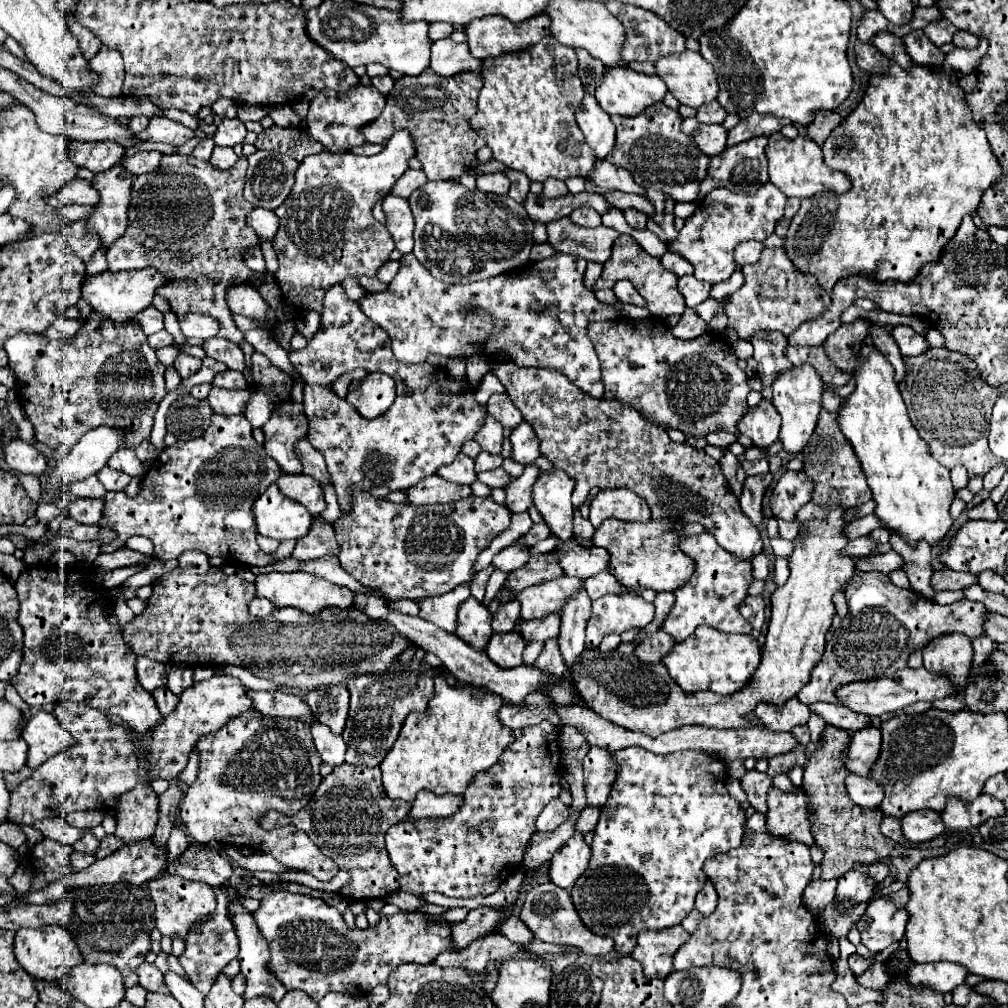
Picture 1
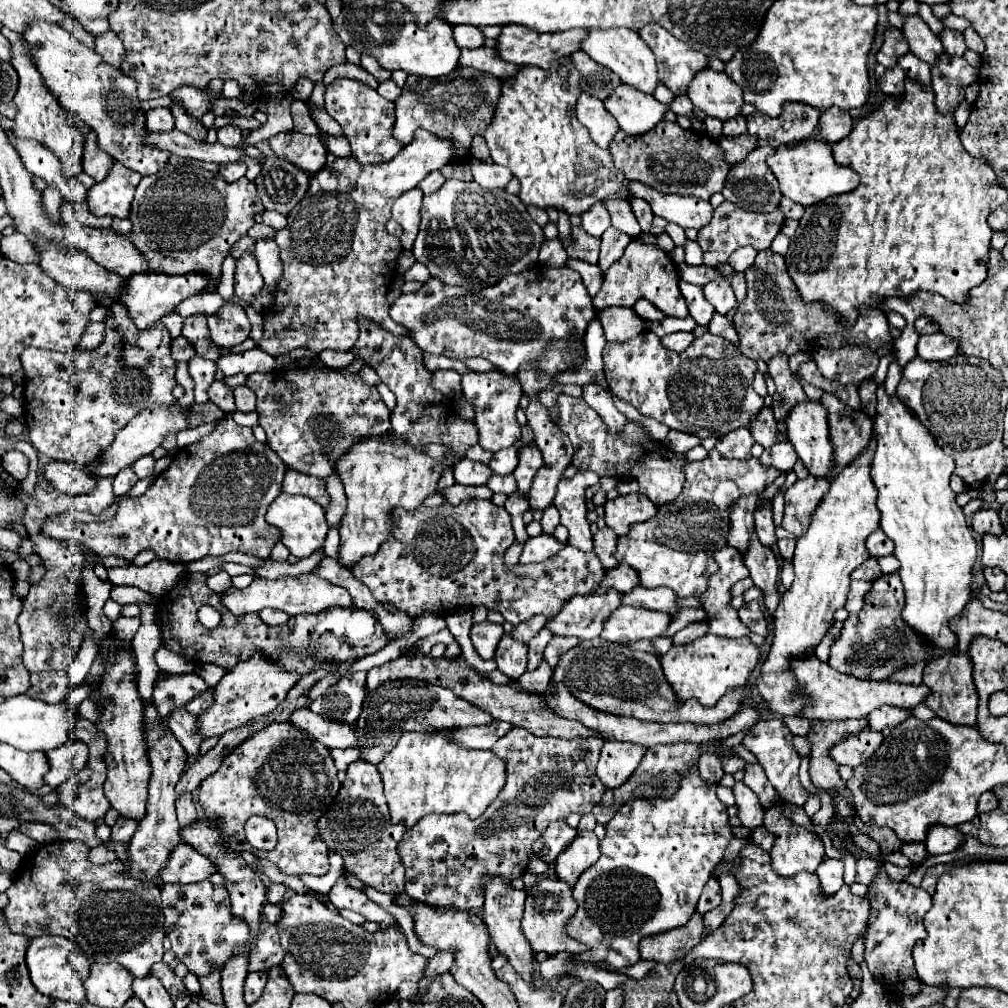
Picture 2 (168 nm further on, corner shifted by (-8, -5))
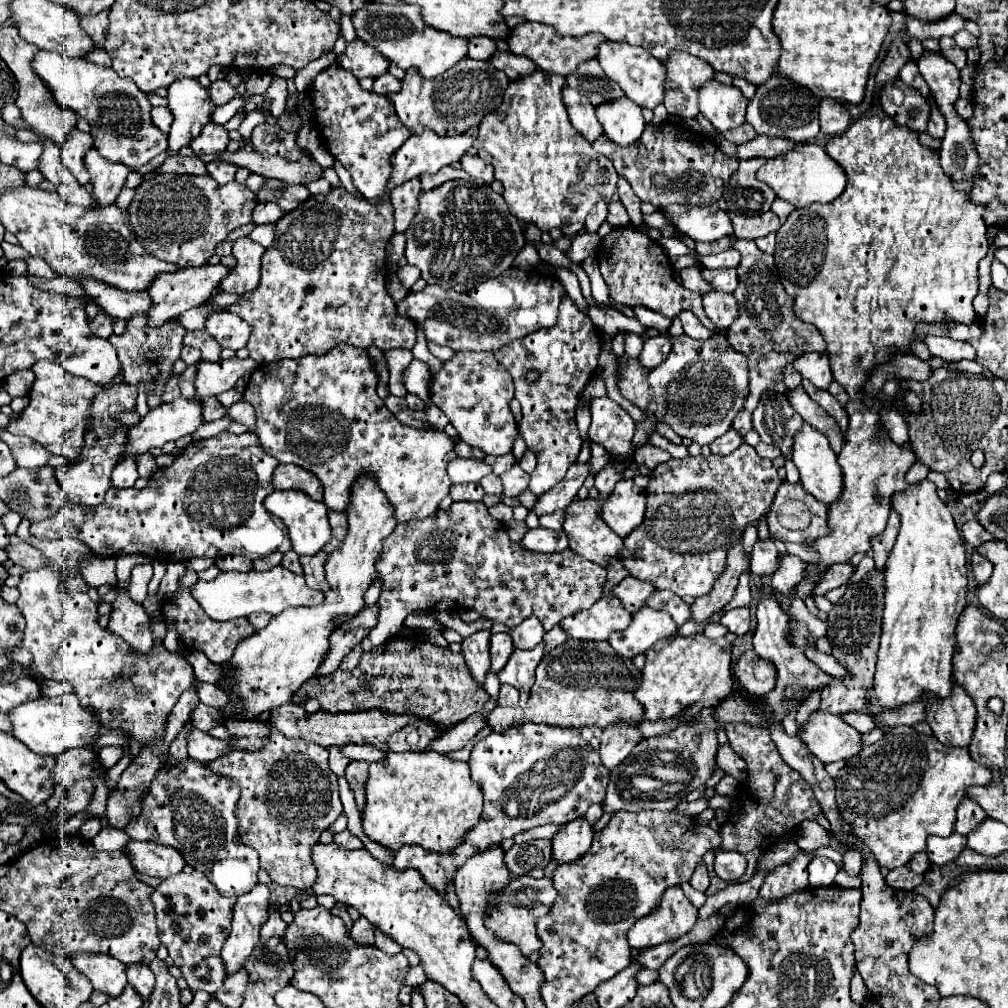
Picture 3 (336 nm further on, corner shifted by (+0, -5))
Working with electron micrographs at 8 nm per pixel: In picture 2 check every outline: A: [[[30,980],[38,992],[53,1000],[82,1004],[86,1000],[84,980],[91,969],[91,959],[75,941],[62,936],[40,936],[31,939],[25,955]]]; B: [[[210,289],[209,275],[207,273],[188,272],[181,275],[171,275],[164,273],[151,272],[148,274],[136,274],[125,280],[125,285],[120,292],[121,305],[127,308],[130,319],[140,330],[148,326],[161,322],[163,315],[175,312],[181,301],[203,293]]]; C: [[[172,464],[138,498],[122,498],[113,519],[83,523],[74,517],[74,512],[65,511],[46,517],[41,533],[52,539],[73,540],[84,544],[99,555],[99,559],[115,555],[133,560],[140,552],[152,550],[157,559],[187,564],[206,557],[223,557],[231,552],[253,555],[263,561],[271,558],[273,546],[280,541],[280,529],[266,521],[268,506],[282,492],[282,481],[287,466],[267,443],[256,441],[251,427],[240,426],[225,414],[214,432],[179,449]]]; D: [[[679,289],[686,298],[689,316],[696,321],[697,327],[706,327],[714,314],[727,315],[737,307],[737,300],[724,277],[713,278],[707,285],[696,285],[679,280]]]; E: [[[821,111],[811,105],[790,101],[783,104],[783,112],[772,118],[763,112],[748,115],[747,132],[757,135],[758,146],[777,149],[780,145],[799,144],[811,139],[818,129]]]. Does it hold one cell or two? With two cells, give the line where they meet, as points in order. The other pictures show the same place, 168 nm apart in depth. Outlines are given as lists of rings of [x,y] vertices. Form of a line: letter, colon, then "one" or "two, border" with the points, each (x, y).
A: one
B: one
C: one
D: two, border (703, 286), (703, 296), (710, 303), (715, 313)
E: one

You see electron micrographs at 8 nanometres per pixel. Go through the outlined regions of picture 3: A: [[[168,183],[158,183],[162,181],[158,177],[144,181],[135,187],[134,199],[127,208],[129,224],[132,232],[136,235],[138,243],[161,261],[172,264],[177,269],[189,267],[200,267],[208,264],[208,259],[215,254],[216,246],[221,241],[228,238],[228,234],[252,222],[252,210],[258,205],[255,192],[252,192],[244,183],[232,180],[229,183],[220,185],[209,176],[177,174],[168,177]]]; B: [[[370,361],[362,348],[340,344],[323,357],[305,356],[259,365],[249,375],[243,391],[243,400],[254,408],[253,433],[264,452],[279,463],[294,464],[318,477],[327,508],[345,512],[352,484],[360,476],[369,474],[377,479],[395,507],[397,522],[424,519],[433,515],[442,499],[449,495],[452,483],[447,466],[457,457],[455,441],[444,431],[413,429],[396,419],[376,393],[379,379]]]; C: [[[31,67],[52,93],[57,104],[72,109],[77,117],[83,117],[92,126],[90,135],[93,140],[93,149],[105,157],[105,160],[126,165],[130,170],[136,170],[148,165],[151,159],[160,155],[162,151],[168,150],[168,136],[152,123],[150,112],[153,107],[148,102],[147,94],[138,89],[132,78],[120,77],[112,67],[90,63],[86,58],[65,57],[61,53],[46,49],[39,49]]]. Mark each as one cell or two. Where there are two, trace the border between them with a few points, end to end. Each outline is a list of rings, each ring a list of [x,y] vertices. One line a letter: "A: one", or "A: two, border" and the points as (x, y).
A: one
B: one
C: one

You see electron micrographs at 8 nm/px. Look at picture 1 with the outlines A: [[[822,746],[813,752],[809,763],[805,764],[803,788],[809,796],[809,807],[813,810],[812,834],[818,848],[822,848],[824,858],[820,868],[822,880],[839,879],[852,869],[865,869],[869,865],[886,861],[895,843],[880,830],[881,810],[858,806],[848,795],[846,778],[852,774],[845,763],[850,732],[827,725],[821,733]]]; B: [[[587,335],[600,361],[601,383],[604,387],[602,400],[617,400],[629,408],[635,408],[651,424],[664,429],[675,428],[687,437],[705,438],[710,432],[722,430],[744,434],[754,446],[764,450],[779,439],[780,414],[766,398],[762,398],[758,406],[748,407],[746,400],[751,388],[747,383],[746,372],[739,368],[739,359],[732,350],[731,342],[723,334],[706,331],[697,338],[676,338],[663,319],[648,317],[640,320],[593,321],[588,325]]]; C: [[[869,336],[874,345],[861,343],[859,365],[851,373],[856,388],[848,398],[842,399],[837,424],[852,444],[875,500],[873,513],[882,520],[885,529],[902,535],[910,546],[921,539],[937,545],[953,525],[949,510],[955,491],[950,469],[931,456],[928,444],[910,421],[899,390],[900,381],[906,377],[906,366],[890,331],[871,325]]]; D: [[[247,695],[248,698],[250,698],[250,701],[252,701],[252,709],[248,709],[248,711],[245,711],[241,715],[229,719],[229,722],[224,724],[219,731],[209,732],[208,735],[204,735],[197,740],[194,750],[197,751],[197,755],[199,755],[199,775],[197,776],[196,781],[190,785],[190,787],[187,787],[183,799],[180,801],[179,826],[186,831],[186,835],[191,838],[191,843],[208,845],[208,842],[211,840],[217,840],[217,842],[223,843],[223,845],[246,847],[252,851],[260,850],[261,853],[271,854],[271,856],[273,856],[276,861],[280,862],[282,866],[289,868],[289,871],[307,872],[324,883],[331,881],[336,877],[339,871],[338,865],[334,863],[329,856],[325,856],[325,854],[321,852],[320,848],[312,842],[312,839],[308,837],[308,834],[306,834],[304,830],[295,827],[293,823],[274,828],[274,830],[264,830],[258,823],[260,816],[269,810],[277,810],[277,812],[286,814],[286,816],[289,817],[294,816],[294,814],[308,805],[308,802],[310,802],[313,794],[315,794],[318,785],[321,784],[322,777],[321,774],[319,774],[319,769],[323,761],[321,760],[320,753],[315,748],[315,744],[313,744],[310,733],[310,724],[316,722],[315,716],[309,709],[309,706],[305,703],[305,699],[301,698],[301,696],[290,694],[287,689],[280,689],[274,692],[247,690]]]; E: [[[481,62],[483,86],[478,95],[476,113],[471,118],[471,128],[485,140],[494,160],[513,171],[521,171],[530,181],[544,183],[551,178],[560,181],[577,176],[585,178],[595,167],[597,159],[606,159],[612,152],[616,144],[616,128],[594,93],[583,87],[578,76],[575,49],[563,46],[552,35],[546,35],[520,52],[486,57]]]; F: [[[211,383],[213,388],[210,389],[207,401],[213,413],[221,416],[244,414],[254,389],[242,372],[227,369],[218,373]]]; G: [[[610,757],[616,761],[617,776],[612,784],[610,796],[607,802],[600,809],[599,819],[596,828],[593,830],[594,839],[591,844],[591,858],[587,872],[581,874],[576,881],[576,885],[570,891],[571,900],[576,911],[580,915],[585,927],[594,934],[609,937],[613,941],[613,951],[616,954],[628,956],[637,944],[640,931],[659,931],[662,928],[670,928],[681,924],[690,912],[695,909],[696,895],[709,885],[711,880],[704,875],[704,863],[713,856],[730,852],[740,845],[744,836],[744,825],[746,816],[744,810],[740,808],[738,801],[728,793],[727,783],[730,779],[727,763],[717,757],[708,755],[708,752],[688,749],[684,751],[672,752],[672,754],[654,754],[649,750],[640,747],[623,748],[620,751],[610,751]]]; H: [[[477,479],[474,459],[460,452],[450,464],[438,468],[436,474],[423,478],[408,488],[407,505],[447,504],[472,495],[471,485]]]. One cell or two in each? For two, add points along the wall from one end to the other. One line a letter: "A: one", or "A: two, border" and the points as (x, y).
A: one
B: two, border (749, 408), (736, 423), (737, 432)
C: two, border (875, 344), (875, 347), (893, 368), (894, 379), (898, 383)
D: two, border (252, 709), (264, 715), (299, 719), (309, 725)
E: two, border (587, 91), (575, 108), (574, 117), (585, 142), (597, 158)
F: two, border (248, 384), (240, 388), (213, 387)
G: one
H: two, border (436, 474), (454, 483), (470, 485)

